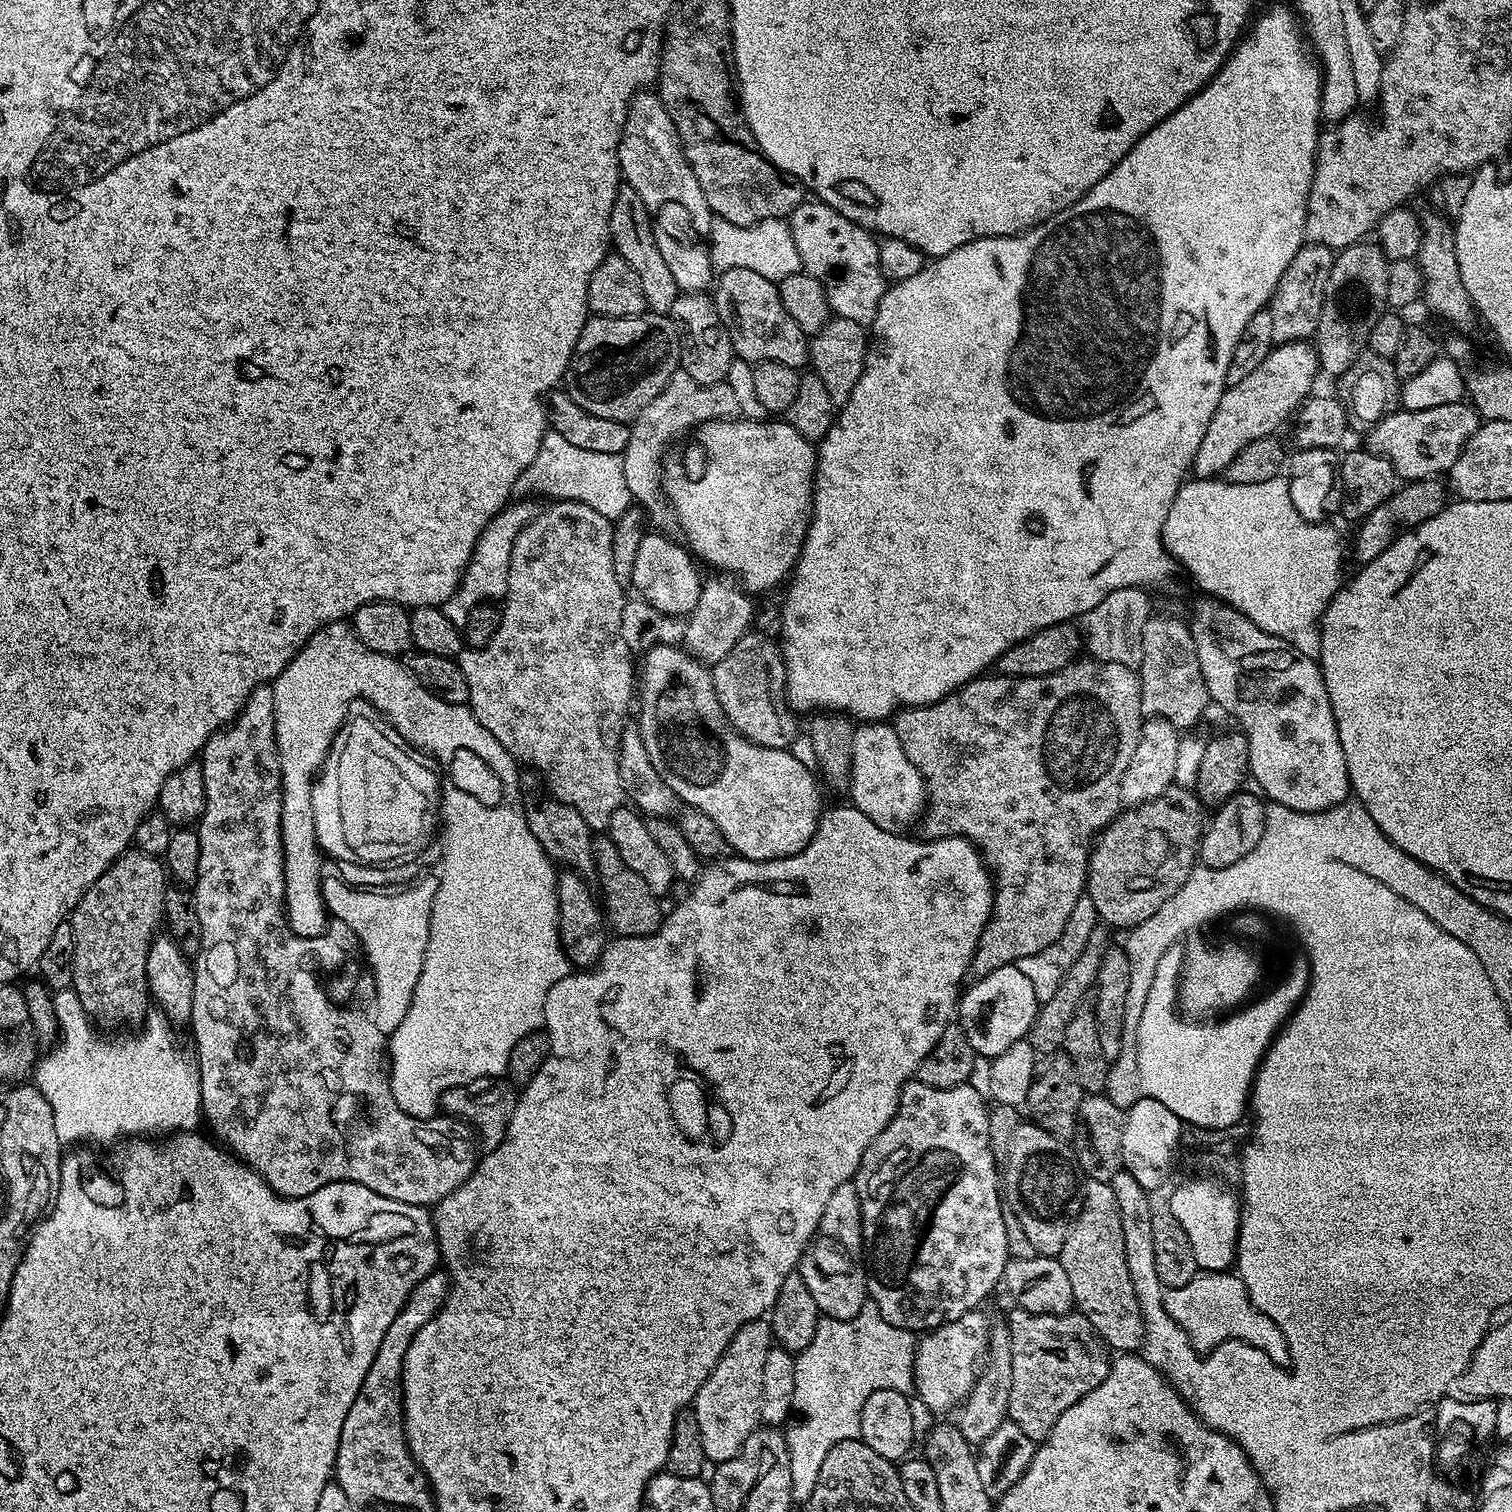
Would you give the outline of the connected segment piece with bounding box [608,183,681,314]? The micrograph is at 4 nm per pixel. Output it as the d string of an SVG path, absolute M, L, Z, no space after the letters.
M621 183L620 188L614 194L614 206L610 206L610 226L608 235L611 247L615 255L626 258L630 266L634 266L634 274L642 282L644 297L651 311L661 314L671 313L677 296L681 295L678 282L674 282L674 274L666 266L658 246L654 242L654 230L652 229L653 213L642 202L640 197L630 185Z

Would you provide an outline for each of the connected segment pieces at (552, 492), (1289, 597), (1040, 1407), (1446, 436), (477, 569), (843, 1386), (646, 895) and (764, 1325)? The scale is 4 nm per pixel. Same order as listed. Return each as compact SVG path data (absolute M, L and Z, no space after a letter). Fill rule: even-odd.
M551 430L545 431L538 454L515 480L515 497L528 498L532 493L546 494L552 500L582 501L611 520L622 517L634 502L627 485L622 454L595 453L594 450L579 449L578 446L571 445L562 434Z
M1283 475L1270 478L1266 482L1250 482L1249 484L1230 484L1223 478L1188 478L1181 484L1178 494L1174 494L1174 502L1170 506L1170 514L1166 514L1166 522L1162 526L1162 542L1164 548L1174 557L1177 565L1184 568L1192 575L1192 580L1201 588L1201 593L1209 597L1223 600L1225 604L1232 608L1237 608L1254 626L1258 626L1267 632L1275 632L1283 638L1294 650L1302 650L1302 654L1313 658L1320 655L1320 619L1324 616L1324 611L1328 609L1328 601L1333 600L1337 590L1342 586L1340 571L1344 568L1344 544L1340 541L1340 536L1331 528L1328 522L1304 520L1298 510L1295 509L1294 502L1290 498L1288 489L1289 481ZM1244 528L1252 528L1256 532L1256 544L1260 544L1260 560L1244 560Z
M1018 1307L1011 1311L1006 1320L1012 1343L1008 1419L1028 1438L1039 1442L1054 1430L1054 1422L1058 1422L1078 1398L1086 1398L1086 1394L1106 1378L1110 1360L1104 1357L1101 1341L1081 1312L1030 1314Z
M1468 402L1433 406L1430 410L1394 410L1367 429L1366 448L1386 457L1401 481L1430 480L1452 469L1481 423L1480 413Z
M512 502L498 513L493 520L480 531L478 542L474 546L468 567L460 578L456 592L442 605L442 615L456 627L464 630L470 621L470 614L475 607L487 605L494 600L507 597L508 575L510 574L510 554L518 534L532 521L534 508L528 502Z
M866 1302L862 1310L849 1320L821 1319L818 1330L814 1330L814 1342L810 1342L810 1346L806 1346L806 1350L802 1350L796 1356L792 1415L786 1428L793 1501L806 1502L810 1494L814 1494L818 1470L822 1470L822 1462L830 1446L838 1446L838 1442L859 1437L860 1411L866 1398L870 1398L874 1390L898 1390L908 1394L915 1389L914 1354L917 1343L917 1333L886 1322L878 1306L871 1302Z
M600 834L593 839L592 857L596 867L594 880L598 885L598 896L602 901L607 927L616 936L651 936L657 932L662 919L661 901L650 890L650 886L642 882L642 877L626 866L622 854L618 854L618 846L614 846L608 835Z
M767 1319L752 1320L730 1342L730 1346L722 1354L722 1358L714 1366L714 1370L706 1378L706 1382L698 1390L694 1401L694 1411L698 1418L698 1434L702 1434L702 1448L706 1461L713 1465L734 1458L742 1450L746 1438L755 1432L761 1423L760 1407L762 1406L762 1370L766 1366L766 1354L774 1346L772 1325Z

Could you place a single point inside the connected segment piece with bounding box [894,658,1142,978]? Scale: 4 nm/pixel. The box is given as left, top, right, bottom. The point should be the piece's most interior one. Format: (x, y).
(1028, 768)

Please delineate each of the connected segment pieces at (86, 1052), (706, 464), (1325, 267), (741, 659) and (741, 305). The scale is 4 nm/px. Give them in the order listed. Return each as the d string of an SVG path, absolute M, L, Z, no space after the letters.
M71 988L59 989L52 1001L58 1042L45 1051L49 1051L45 1056L43 1053L39 1057L34 1069L34 1083L46 1102L50 1102L50 1110L54 1114L54 1131L58 1133L61 1145L76 1146L79 1140L111 1145L121 1138L144 1138L149 1134L171 1134L201 1127L200 1078L193 1061L189 1057L187 1060L176 1049L176 1040L172 1037L173 1025L163 1012L149 1011L139 1029L140 1036L100 1040L99 1034L92 1029L93 1021Z
M725 418L722 420L708 420L695 429L696 444L688 444L684 448L684 457L676 456L665 459L662 464L662 491L674 513L674 520L680 523L684 531L683 539L697 561L709 564L717 568L717 573L727 574L738 581L739 587L749 594L756 592L768 592L789 579L790 573L796 567L796 559L800 557L800 551L804 545L804 535L808 533L808 524L812 521L812 477L816 474L817 449L813 441L802 438L794 426L790 426L780 418L765 418L762 420L749 420L747 418Z
M1308 242L1298 250L1298 254L1294 254L1294 262L1290 262L1290 266L1286 266L1286 274L1278 278L1278 286L1266 309L1270 318L1274 318L1276 344L1288 344L1292 340L1307 341L1315 337L1318 318L1322 318L1326 278L1330 278L1335 260L1336 252L1325 244Z
M757 630L749 631L722 658L722 662L711 665L714 690L718 694L718 702L737 732L741 732L750 742L767 748L787 749L788 724L784 721L782 704L782 672L784 657L782 648L775 639L763 636Z
M731 268L719 273L714 284L714 299L720 323L726 326L733 353L739 359L747 360L753 366L762 362L782 362L782 366L790 366L797 370L803 369L809 363L809 337L800 329L798 322L794 322L794 318L786 314L786 306L782 306L779 287L773 281L762 278L762 274L754 274L754 270Z

